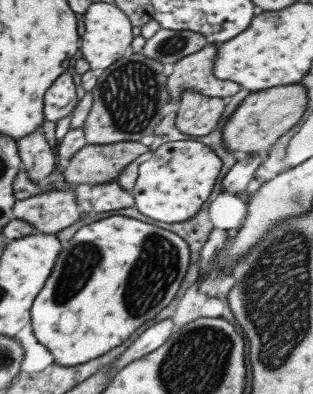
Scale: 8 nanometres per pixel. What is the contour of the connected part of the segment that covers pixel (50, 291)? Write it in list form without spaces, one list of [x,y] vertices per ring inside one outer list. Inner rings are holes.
[[[104,217],[84,225],[66,241],[44,287],[31,307],[34,335],[54,356],[55,363],[74,367],[122,345],[140,325],[154,319],[178,293],[189,266],[190,248],[183,237],[132,217]]]

